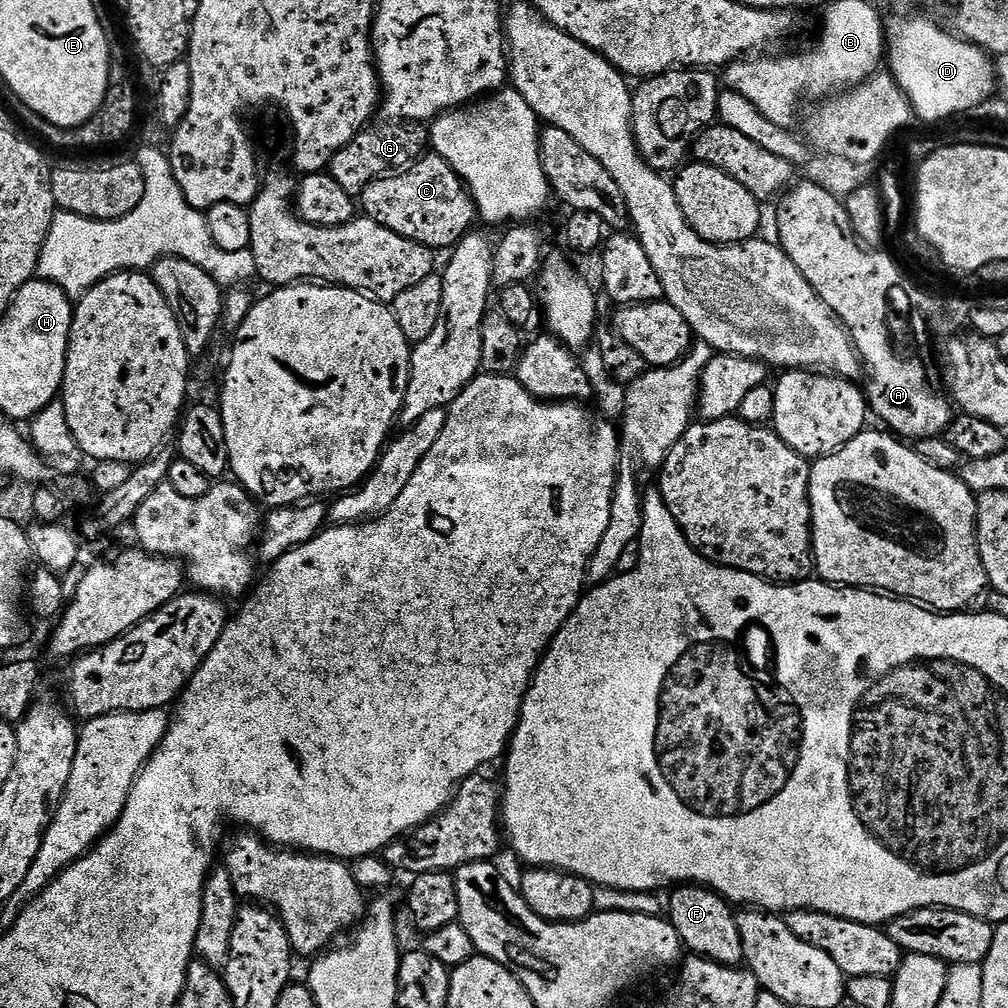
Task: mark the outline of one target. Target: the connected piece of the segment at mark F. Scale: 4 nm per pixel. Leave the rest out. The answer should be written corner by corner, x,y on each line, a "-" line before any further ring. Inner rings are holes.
699,884
673,887
670,895
672,897
668,900
667,919
672,921
674,930
678,930
680,935
681,945
691,955
701,956
731,968
745,963
742,934
738,934
737,913
729,901
710,888
701,888

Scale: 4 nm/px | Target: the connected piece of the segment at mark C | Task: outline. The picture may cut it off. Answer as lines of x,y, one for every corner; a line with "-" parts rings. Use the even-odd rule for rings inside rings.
425,154
414,167
402,174
370,182
366,190
360,192
358,204
363,215
369,220
378,222
378,226
386,226
386,230
394,230
394,234
433,250
455,248
463,236
473,231
475,224
472,223
477,223
478,220
476,203
472,200
472,194
464,181
450,166
450,162
435,154

